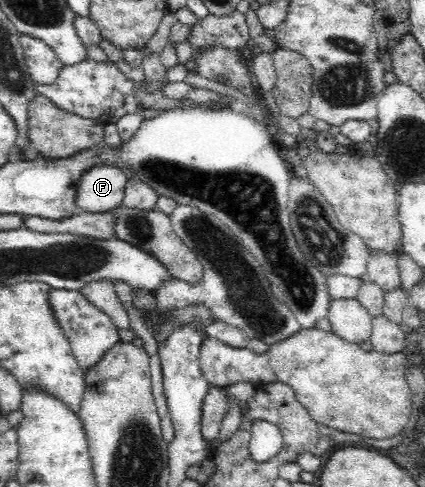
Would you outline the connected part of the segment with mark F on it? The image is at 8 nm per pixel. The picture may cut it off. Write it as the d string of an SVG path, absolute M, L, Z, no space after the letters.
M95 165L80 175L76 209L86 213L110 212L123 203L126 175L120 168Z

